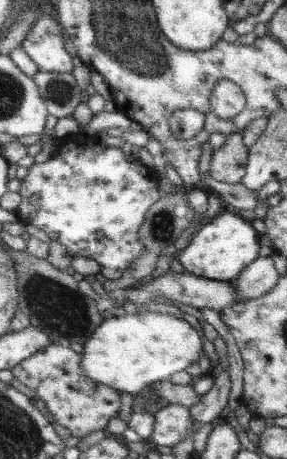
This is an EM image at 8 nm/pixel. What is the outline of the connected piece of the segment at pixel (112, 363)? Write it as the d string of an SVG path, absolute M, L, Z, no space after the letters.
M148 310L124 312L108 319L83 343L80 360L82 375L96 385L106 385L119 394L138 396L142 389L156 381L184 371L192 362L198 362L202 339L194 327L184 319Z

